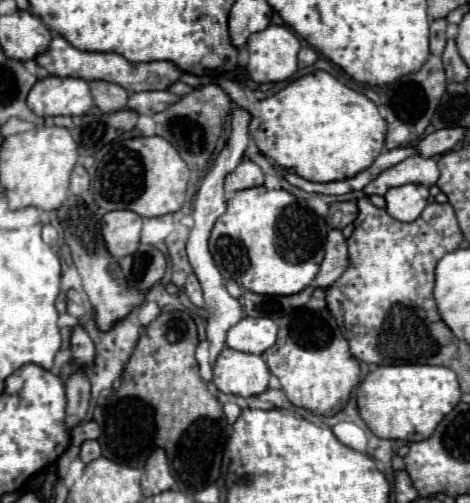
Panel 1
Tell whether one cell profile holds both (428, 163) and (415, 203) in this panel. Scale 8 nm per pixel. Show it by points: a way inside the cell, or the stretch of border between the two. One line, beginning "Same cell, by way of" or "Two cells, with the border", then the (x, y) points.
Two cells, with the border (384, 196), (390, 188), (397, 188), (398, 186), (405, 186), (406, 184), (423, 184), (424, 186), (429, 187)

